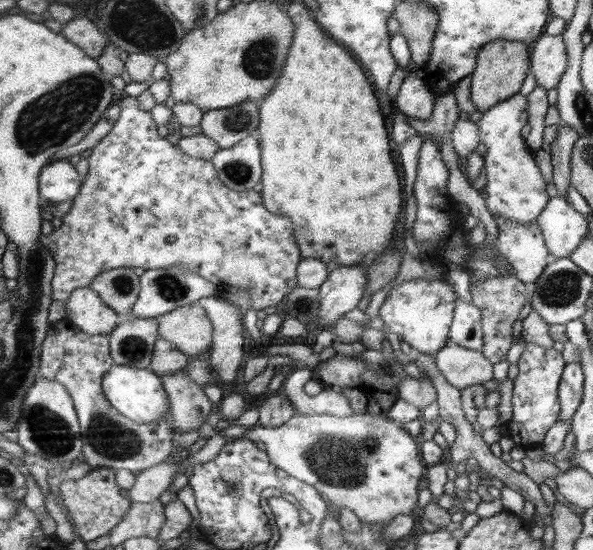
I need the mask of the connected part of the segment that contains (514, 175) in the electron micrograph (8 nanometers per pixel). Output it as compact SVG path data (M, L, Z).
M517 93L487 110L475 123L479 130L479 141L486 149L482 179L485 206L494 217L501 216L507 222L517 222L521 226L536 222L550 199L545 189L546 182L534 160L534 152L521 136L521 130L528 121L527 98Z

